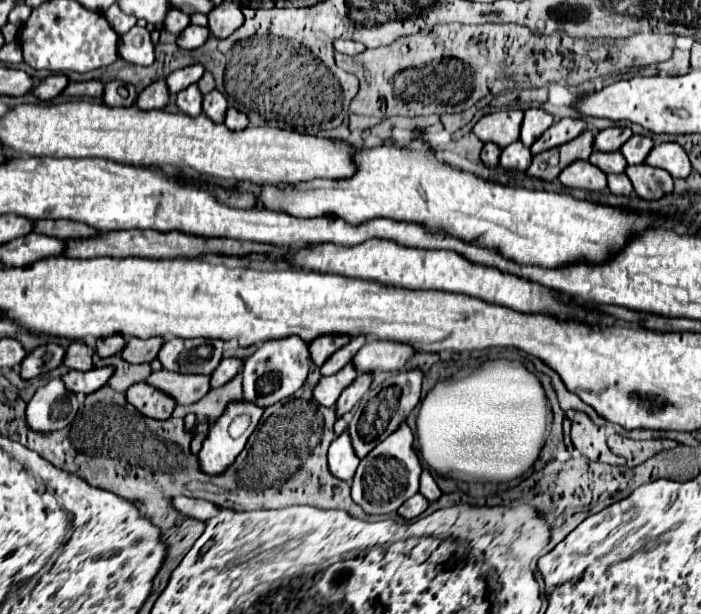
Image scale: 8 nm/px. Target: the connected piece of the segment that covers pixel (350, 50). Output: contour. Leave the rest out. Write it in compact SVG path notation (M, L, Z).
M338 39L334 41L334 49L340 51L340 53L346 53L346 55L358 55L360 51L364 51L366 47L358 41L344 41L344 39Z

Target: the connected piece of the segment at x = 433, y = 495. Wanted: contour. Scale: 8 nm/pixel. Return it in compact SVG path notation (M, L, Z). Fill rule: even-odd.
M424 467L422 475L420 475L420 493L422 493L430 503L436 501L436 499L442 495L442 491L438 489L438 485L436 485L434 477L430 475L430 469L428 469L428 467Z

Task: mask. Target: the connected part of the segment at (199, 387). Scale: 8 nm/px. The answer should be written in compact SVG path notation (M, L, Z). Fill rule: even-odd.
M166 369L154 371L146 383L172 395L178 405L196 403L210 391L210 375L178 375Z

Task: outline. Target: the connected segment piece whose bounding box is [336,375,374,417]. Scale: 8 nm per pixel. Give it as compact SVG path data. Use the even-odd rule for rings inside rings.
M358 375L354 379L354 383L350 387L346 387L346 391L338 399L338 411L336 411L338 417L348 413L356 405L356 401L360 401L360 397L368 391L372 379L374 379L374 375Z

